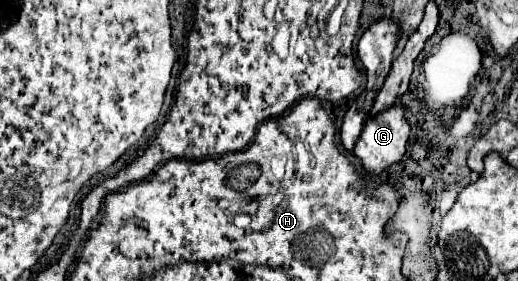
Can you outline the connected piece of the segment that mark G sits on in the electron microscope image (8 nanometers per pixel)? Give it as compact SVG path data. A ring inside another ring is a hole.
M393 105L365 121L353 153L359 157L367 173L379 175L385 167L403 157L407 137L409 123L405 119L405 107Z

